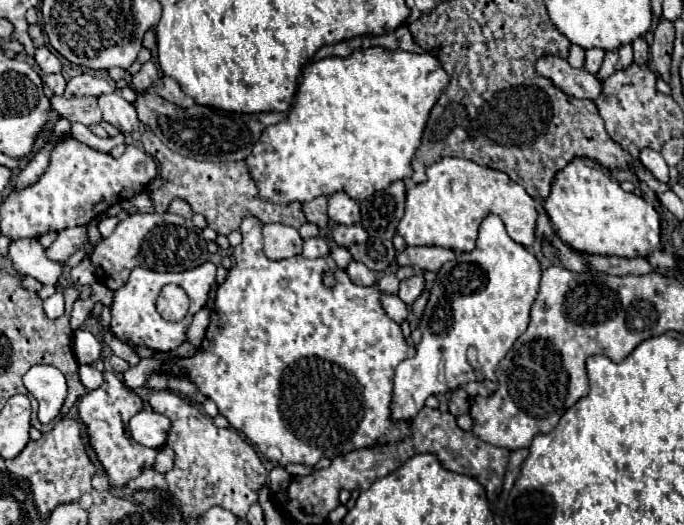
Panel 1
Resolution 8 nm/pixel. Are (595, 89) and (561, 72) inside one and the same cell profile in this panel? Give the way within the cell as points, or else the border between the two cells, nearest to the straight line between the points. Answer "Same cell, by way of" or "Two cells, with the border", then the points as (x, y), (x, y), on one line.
Same cell, by way of (567, 72)

